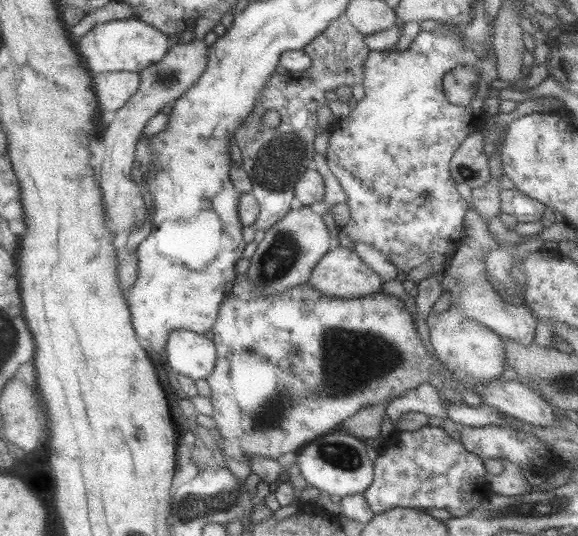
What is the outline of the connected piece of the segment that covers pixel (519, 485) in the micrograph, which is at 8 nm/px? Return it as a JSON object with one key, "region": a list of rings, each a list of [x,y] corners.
{"region":[[[500,458],[503,470],[498,475],[489,474],[485,471],[485,481],[490,486],[490,491],[495,495],[517,497],[529,493],[531,484],[526,482],[523,469],[516,464]]]}

